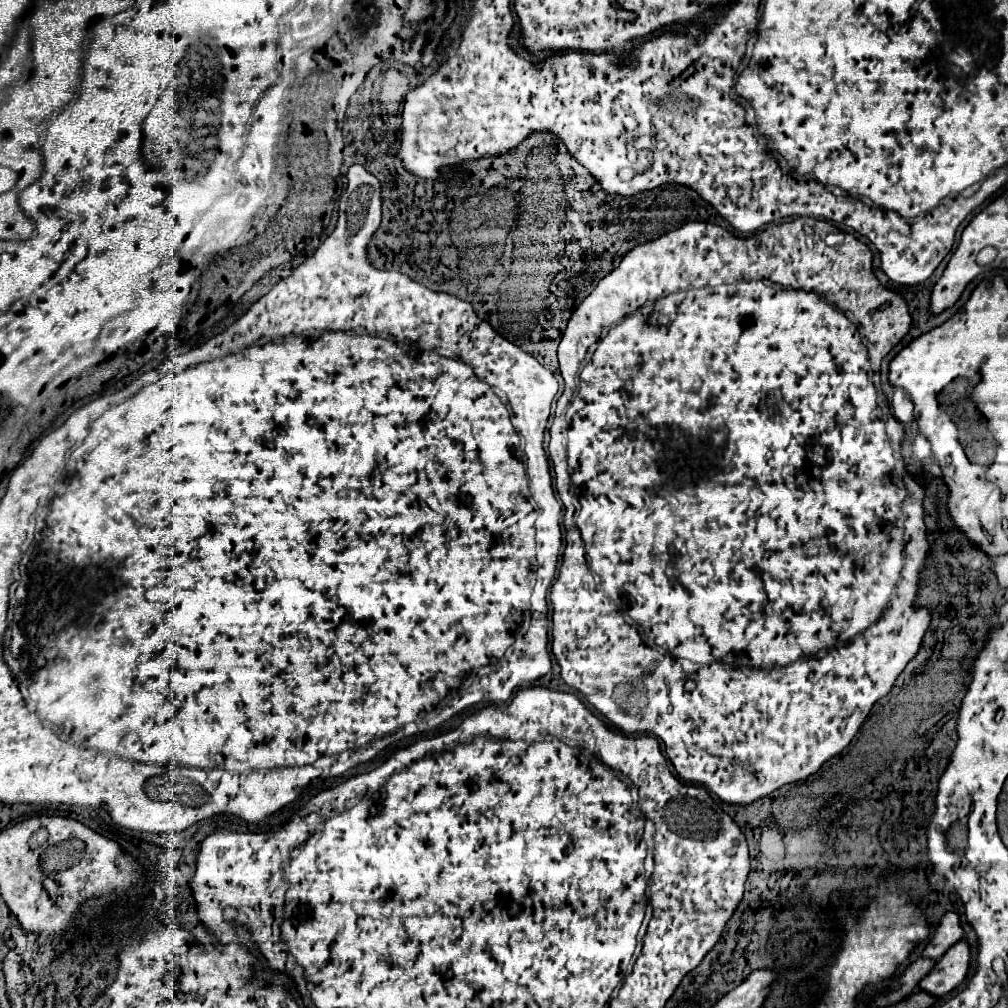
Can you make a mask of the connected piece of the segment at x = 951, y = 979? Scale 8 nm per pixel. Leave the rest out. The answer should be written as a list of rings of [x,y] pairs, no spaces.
[[[959,940],[953,944],[947,954],[935,964],[935,968],[921,980],[921,990],[933,994],[933,996],[945,996],[951,990],[955,990],[969,972],[971,962],[971,946],[967,940]]]

